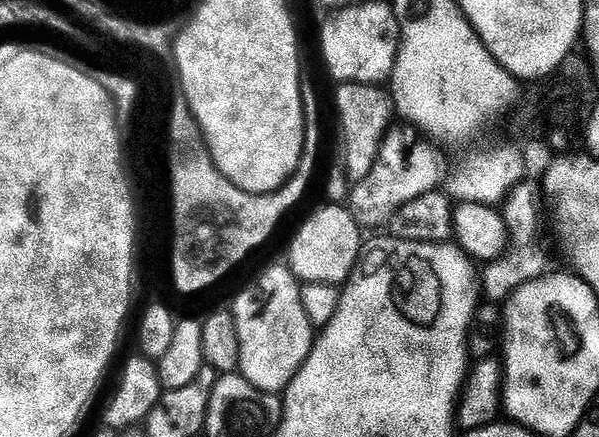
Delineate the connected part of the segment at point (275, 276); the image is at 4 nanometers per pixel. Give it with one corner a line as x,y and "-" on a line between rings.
285,265
270,266
251,286
246,286
238,294
232,305
236,332
240,340
240,360
238,370
245,378
262,391
263,395
281,395
290,382
298,375
298,369
306,363
310,349
314,347
315,327
310,325
302,303
302,286
293,272

